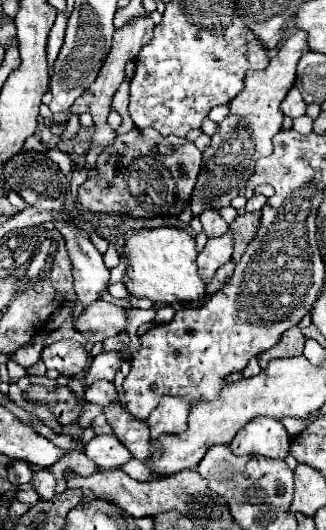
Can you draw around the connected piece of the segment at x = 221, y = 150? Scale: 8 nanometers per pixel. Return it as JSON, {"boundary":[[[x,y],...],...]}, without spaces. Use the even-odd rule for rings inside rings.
{"boundary":[[[295,32],[283,48],[279,48],[277,56],[271,58],[265,70],[251,70],[245,76],[245,88],[231,100],[229,116],[219,124],[219,130],[211,138],[211,146],[203,152],[203,164],[197,178],[197,184],[191,192],[191,212],[193,216],[201,216],[205,208],[219,210],[229,206],[231,200],[245,188],[247,180],[253,176],[255,162],[261,156],[269,156],[273,152],[273,136],[281,130],[283,112],[279,104],[287,96],[287,92],[295,84],[295,68],[299,58],[305,52],[305,32]]]}

